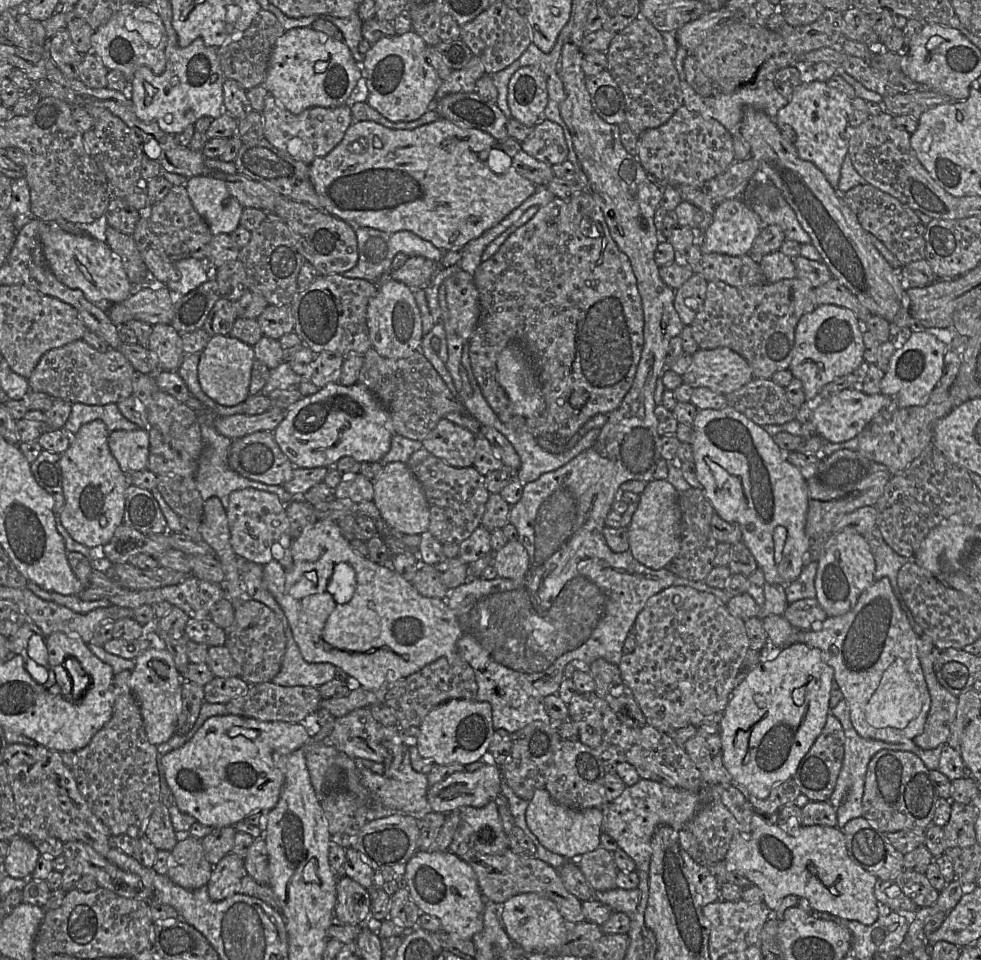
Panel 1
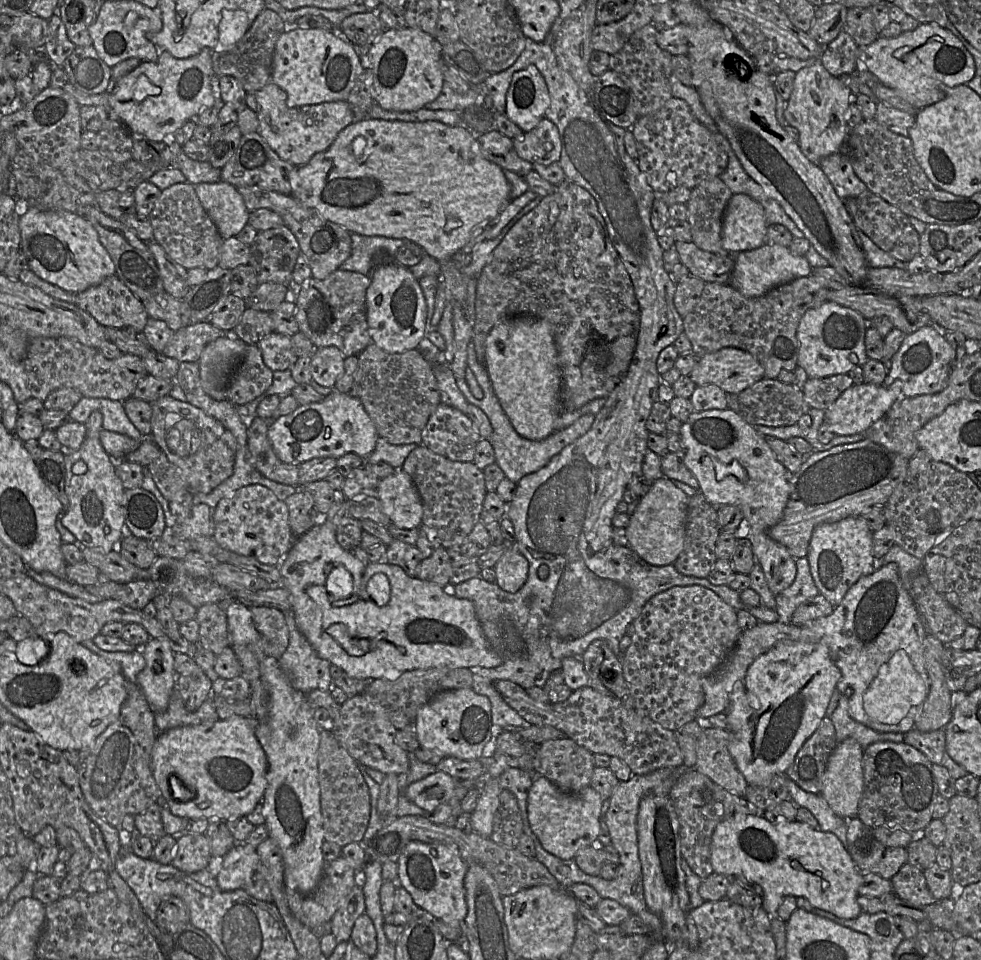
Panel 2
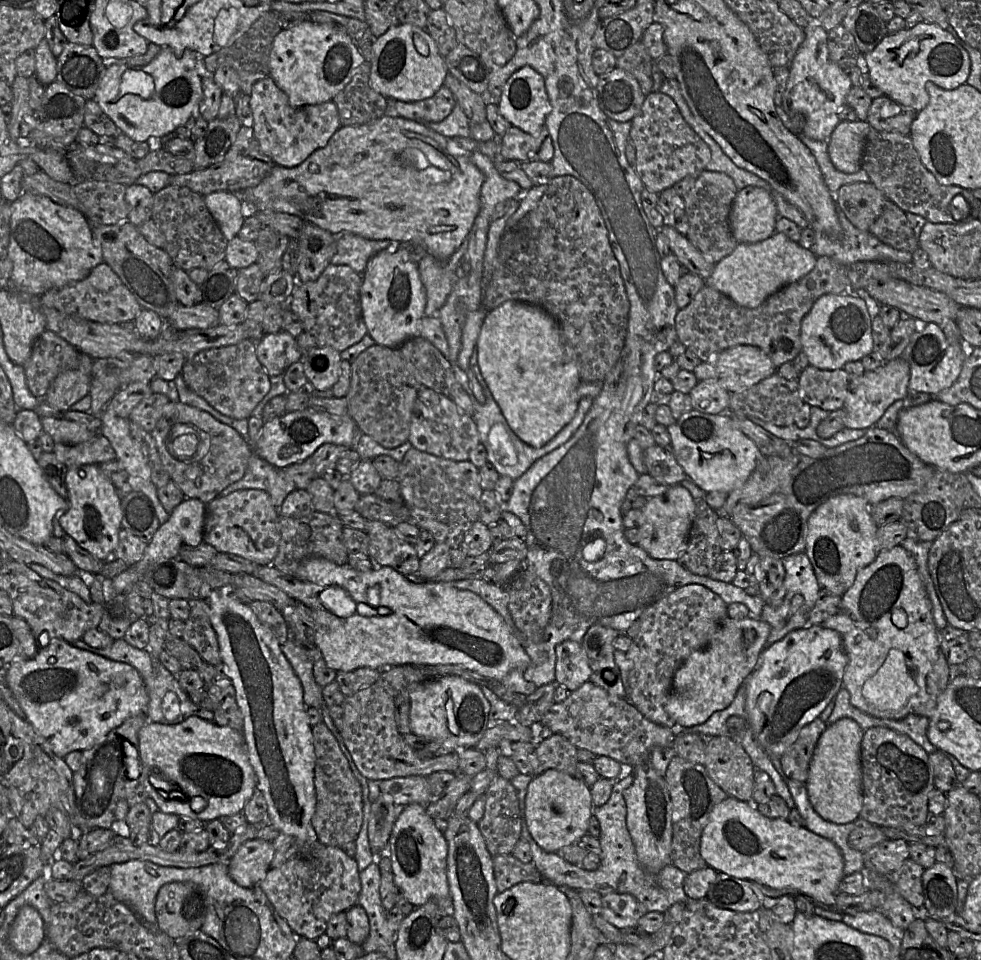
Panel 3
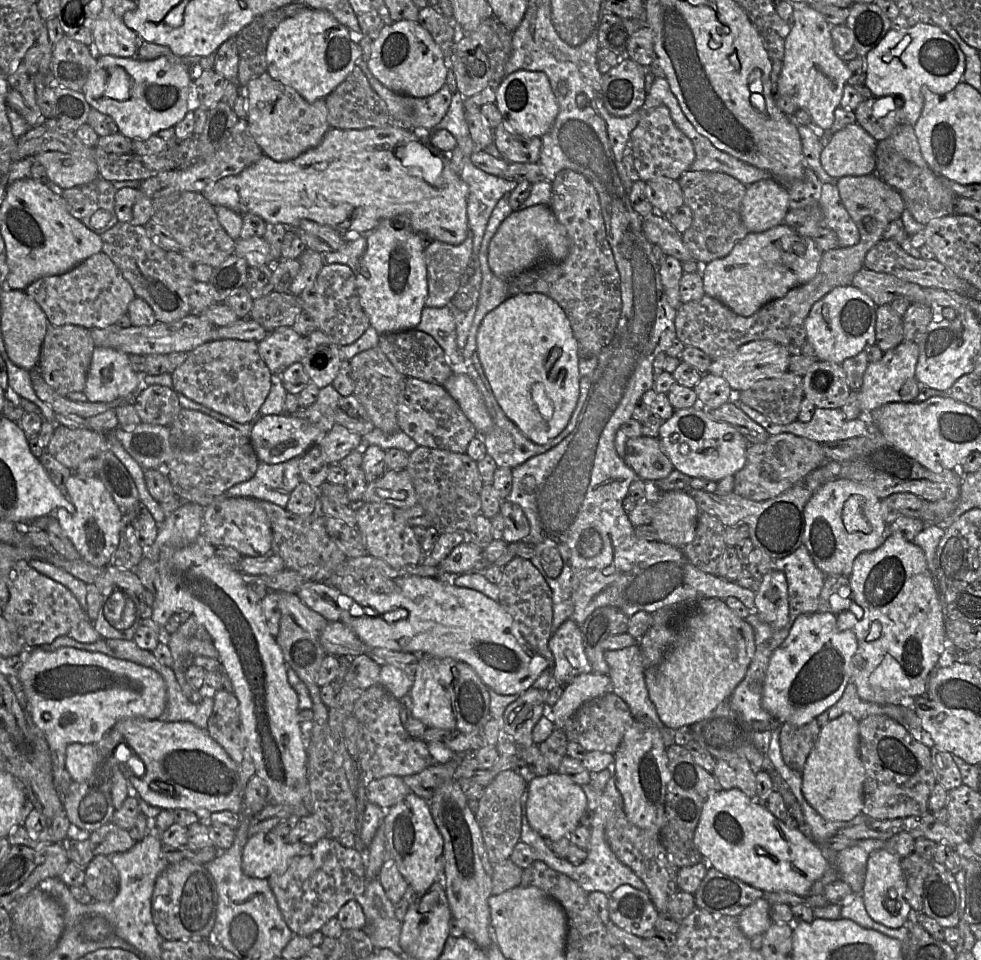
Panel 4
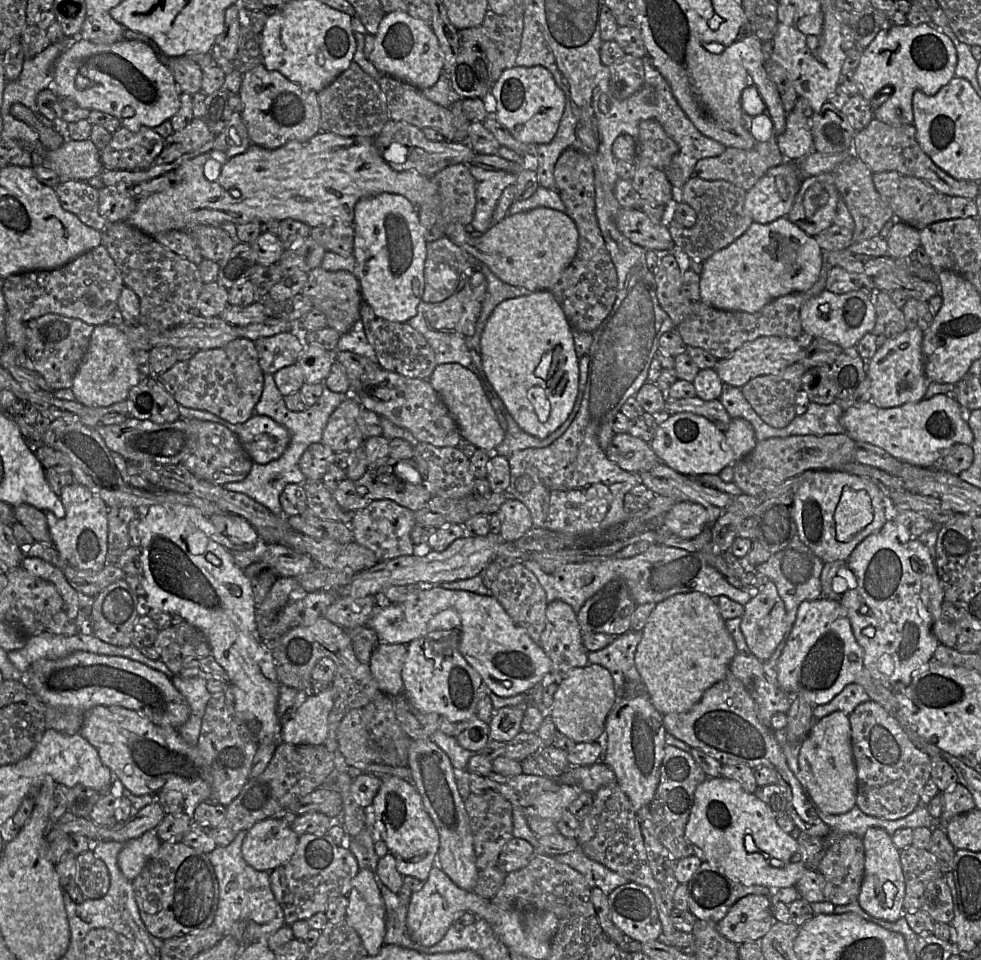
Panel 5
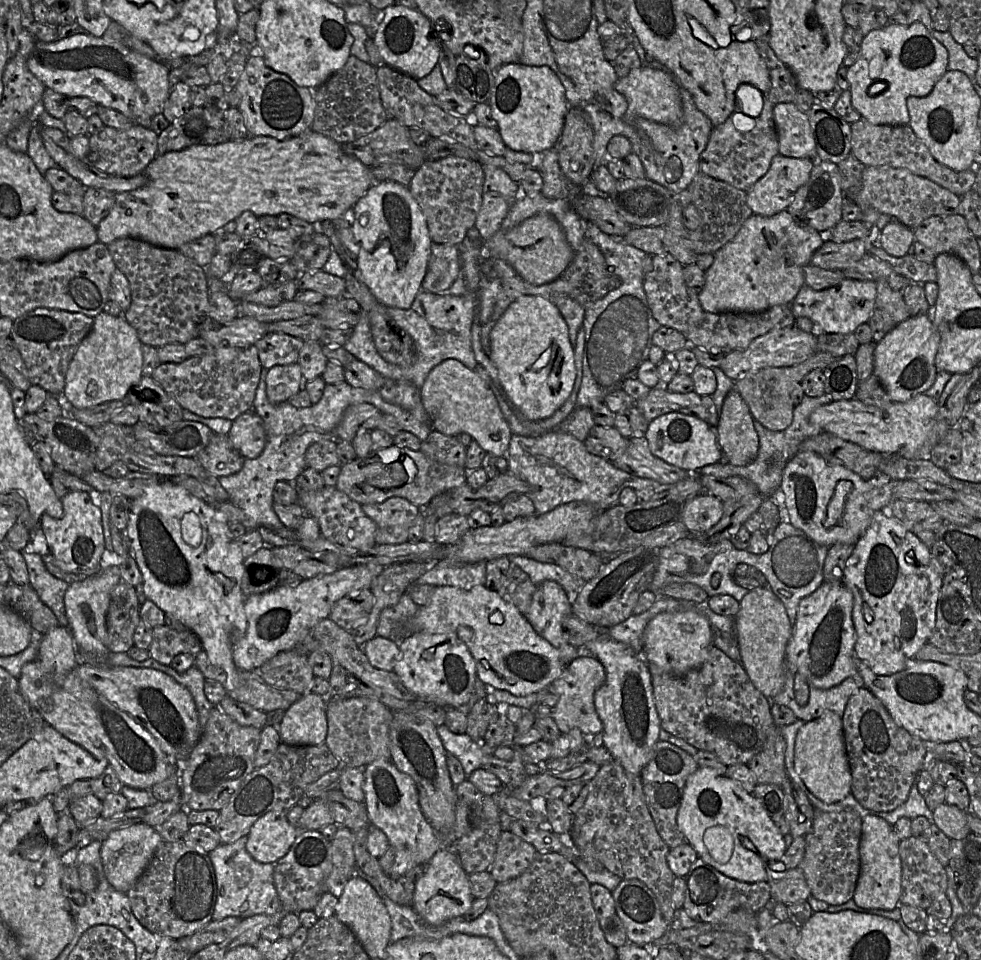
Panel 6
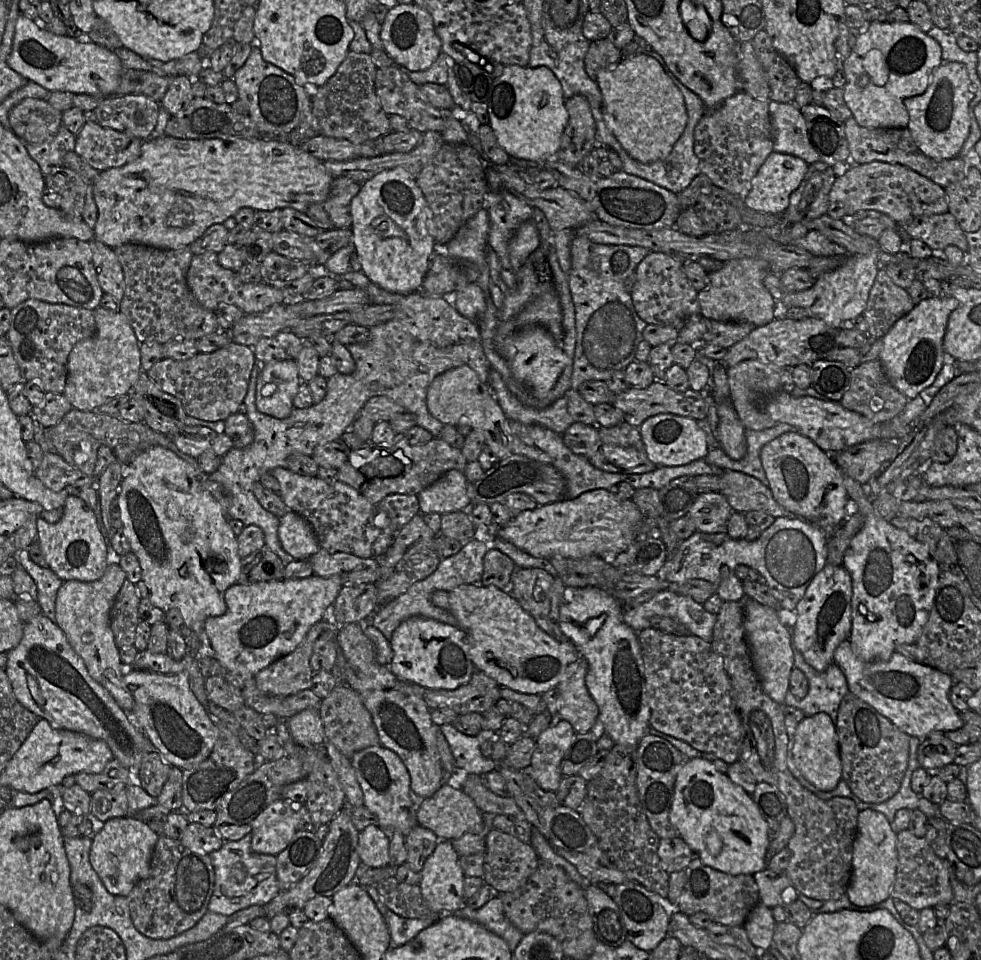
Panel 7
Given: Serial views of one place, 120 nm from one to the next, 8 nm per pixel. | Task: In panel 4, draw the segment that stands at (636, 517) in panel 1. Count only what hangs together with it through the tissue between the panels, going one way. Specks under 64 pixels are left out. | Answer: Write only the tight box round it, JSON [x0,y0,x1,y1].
[651,491,700,549]

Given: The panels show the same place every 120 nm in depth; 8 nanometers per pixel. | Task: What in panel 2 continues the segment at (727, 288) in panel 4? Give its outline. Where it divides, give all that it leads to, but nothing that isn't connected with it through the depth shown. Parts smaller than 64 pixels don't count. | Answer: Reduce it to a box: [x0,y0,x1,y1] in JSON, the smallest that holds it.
[729,244,813,298]

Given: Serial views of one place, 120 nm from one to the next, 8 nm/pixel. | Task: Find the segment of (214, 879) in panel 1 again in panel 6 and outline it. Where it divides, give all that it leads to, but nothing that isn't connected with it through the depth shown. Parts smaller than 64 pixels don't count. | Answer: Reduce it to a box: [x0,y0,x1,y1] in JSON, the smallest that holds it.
[246,812,298,865]

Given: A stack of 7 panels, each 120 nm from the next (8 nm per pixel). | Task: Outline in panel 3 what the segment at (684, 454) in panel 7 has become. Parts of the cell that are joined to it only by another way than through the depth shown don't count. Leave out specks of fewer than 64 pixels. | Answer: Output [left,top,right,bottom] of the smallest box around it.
[667,409,763,494]

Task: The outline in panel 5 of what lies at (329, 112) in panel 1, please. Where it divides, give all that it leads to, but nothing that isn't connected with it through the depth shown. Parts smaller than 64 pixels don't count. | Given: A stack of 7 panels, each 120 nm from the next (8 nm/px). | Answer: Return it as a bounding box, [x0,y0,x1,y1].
[239,64,321,149]

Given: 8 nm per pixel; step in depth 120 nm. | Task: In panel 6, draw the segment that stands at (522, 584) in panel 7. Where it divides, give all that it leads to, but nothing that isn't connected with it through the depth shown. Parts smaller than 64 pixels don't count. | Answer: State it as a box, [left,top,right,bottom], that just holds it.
[526,580,579,666]

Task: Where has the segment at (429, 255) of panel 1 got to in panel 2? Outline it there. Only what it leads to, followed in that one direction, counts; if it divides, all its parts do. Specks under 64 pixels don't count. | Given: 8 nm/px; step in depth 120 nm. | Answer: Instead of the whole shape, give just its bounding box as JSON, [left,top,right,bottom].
[339,233,410,276]

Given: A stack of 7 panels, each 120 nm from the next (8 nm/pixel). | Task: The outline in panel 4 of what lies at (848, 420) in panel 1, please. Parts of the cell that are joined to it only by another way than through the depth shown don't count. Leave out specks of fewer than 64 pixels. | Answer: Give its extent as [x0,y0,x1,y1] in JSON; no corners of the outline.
[859,341,920,415]

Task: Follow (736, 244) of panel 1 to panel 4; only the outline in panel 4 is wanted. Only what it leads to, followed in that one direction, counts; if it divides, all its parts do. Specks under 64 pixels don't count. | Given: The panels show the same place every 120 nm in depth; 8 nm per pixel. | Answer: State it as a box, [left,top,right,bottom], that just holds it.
[742,179,789,233]

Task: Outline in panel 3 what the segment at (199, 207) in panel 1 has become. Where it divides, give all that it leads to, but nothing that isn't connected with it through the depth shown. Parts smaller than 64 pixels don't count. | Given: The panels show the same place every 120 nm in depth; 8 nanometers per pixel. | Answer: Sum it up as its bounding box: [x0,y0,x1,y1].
[204,191,247,241]

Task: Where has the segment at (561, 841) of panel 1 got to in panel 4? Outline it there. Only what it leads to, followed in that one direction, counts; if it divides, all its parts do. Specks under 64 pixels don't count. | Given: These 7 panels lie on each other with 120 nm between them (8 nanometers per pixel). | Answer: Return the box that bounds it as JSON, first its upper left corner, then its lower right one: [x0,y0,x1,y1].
[527,772,587,841]

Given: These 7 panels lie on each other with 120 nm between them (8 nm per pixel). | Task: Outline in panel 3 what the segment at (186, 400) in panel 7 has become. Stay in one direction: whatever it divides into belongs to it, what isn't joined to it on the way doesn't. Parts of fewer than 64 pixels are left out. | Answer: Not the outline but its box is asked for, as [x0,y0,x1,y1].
[181,339,271,419]

